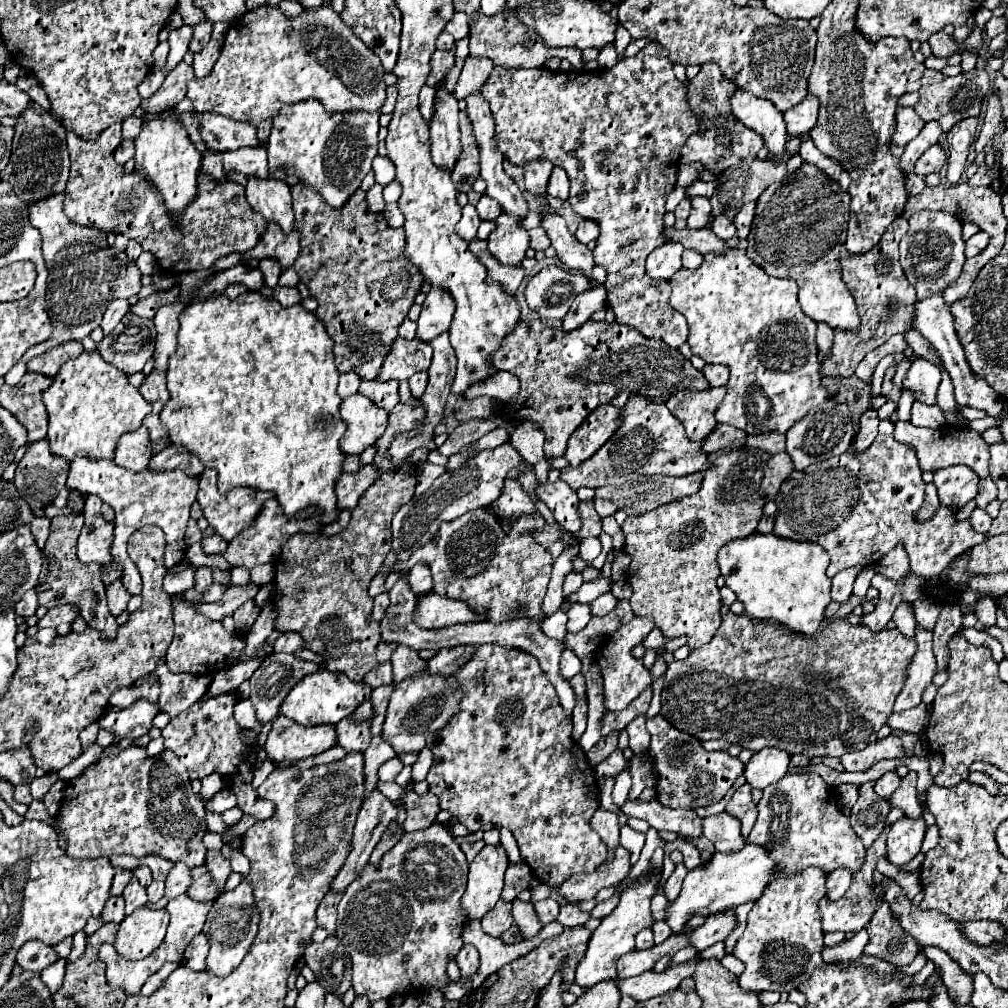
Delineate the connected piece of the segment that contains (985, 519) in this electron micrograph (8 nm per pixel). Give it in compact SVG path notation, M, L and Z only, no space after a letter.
M975 509L975 511L971 513L969 521L971 521L971 527L973 527L977 533L987 533L989 527L991 527L991 521L993 521L993 519L987 515L987 511L983 511L983 509Z

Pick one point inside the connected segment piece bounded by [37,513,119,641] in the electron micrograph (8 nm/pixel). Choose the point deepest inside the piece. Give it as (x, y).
(63, 579)

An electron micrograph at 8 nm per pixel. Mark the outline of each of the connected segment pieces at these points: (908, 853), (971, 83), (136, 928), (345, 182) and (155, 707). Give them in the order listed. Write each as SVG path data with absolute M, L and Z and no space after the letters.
M903 817L893 823L887 835L887 861L897 867L907 865L921 851L925 829L923 819Z
M925 69L919 89L919 101L915 103L915 111L923 121L937 121L941 129L947 133L955 123L967 117L977 117L981 109L981 101L989 91L989 75L985 69L973 69L969 73L959 73L957 77L945 77L941 71Z
M141 907L123 919L115 939L115 949L125 959L143 959L151 955L163 941L169 925L165 909Z
M317 99L291 103L281 107L281 111L273 117L273 129L267 141L269 167L271 171L275 171L277 167L285 167L289 175L299 177L301 183L313 187L333 209L341 209L353 195L353 191L359 189L361 179L371 171L371 163L377 157L377 133L379 115L369 115L367 111L351 111L349 115L327 115L325 107L321 107Z
M137 699L131 707L121 711L111 711L99 719L99 725L103 729L109 729L115 733L115 737L123 739L137 739L141 735L147 735L153 727L153 719L161 713L159 703L151 703L147 699Z

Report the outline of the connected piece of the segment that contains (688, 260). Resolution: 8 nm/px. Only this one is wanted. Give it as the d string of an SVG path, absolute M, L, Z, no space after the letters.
M689 249L683 251L683 267L697 269L701 263L703 263L703 255L699 251L689 251Z

